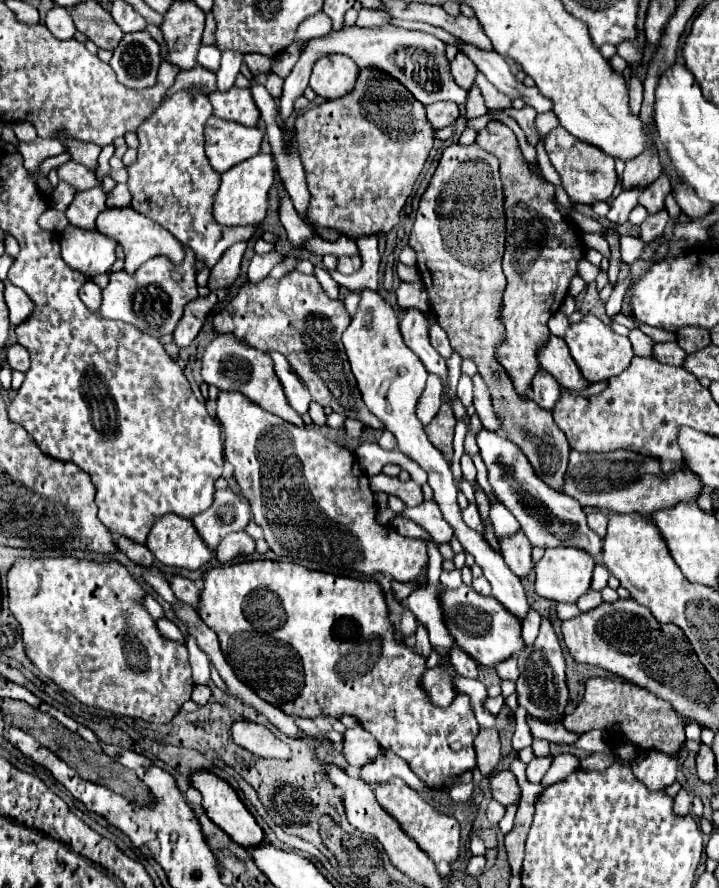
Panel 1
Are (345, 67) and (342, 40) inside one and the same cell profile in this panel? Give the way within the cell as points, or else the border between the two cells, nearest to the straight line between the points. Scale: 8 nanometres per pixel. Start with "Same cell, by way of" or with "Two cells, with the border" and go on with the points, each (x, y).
Two cells, with the border (309, 86), (313, 67), (324, 56), (332, 54), (350, 56), (361, 69)

